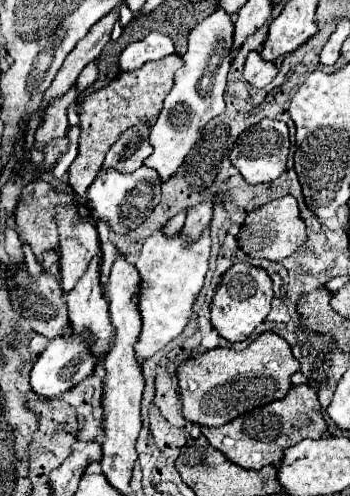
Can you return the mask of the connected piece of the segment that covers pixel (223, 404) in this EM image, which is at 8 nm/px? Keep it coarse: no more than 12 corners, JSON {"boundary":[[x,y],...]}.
{"boundary":[[271,331],[177,367],[183,417],[221,427],[283,399],[299,363]]}

